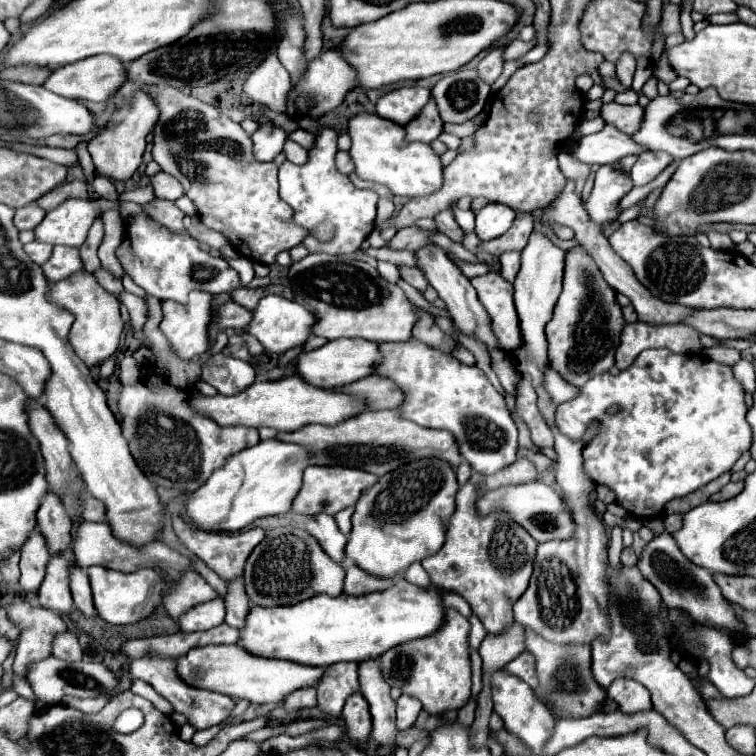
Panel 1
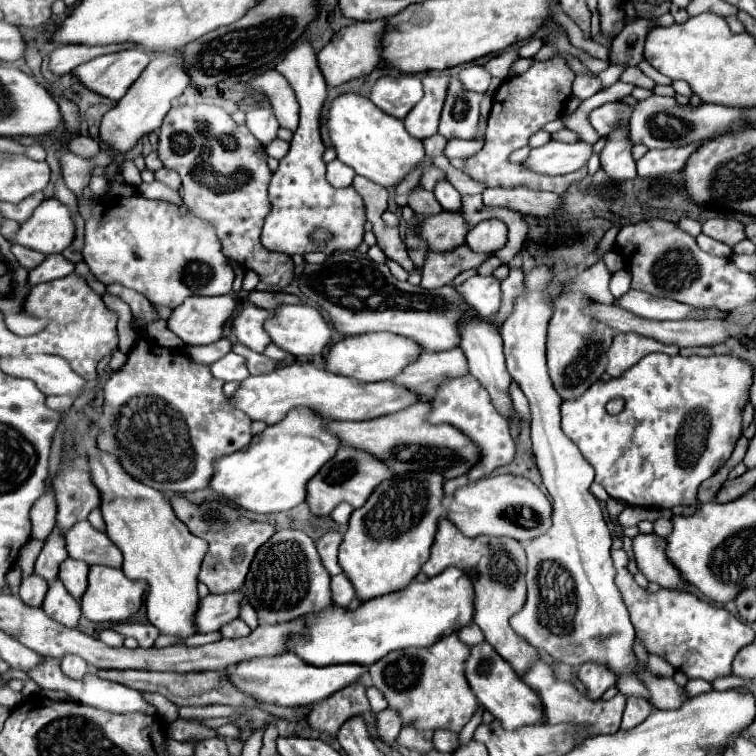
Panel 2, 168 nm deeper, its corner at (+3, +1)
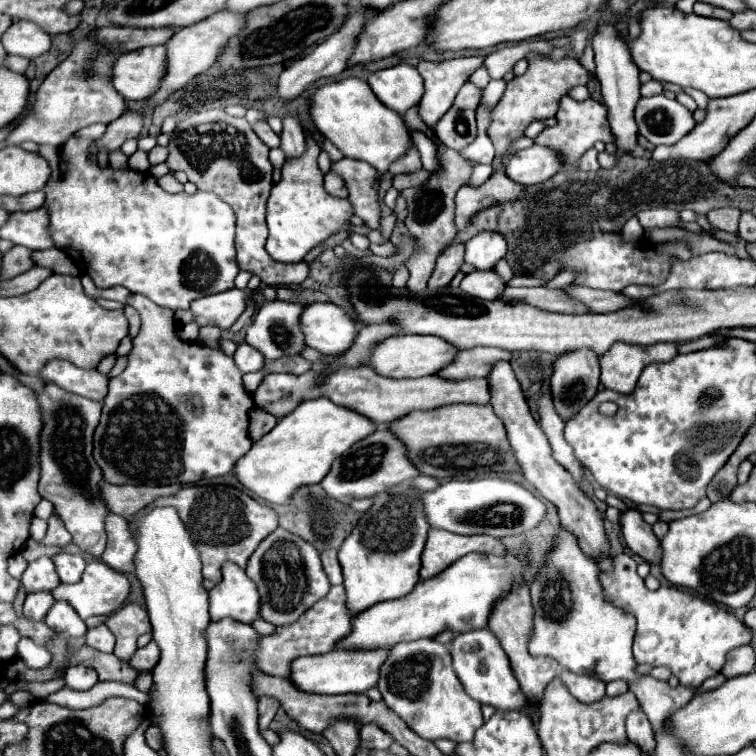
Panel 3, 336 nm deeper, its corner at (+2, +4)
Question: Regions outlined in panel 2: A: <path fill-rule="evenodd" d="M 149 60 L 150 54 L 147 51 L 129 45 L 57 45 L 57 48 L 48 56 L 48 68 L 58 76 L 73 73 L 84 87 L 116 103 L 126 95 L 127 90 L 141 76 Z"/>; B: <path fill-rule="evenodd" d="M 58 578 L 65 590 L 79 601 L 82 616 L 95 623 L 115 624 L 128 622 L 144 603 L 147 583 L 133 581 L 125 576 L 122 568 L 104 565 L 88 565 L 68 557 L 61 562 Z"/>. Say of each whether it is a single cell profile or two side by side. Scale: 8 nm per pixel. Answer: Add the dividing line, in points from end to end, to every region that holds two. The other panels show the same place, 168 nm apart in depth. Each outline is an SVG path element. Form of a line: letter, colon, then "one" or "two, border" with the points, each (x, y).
A: two, border (129, 47), (116, 52), (101, 54), (83, 62), (72, 72)
B: two, border (89, 565), (86, 578), (87, 586), (79, 599)

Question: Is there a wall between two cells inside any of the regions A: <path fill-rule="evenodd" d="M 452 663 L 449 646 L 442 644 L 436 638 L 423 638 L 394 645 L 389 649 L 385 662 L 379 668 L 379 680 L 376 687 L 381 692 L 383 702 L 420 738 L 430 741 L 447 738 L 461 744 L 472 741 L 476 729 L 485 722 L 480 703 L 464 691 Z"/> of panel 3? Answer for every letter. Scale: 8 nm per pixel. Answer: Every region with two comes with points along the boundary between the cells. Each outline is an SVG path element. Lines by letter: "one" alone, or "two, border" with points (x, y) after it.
A: one

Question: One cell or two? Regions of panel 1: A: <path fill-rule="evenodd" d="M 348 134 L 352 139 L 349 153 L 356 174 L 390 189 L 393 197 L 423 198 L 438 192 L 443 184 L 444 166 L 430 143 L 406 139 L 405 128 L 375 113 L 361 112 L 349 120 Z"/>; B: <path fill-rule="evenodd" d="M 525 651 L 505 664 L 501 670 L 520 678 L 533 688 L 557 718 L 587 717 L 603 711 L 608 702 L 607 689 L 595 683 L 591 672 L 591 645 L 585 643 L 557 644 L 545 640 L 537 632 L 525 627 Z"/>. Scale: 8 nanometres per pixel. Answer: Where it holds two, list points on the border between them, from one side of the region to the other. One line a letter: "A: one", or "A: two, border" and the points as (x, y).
A: one
B: two, border (525, 651), (534, 659), (537, 686), (533, 689)

